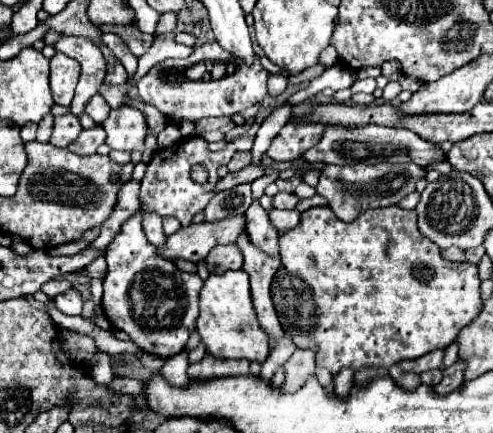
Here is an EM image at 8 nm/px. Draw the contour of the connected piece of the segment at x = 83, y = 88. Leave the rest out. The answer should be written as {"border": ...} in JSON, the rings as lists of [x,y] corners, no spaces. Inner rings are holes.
{"border":[[[61,36],[61,40],[55,44],[55,50],[75,58],[81,64],[81,78],[75,90],[75,98],[71,102],[71,112],[79,116],[89,98],[97,94],[99,86],[103,84],[103,78],[107,74],[107,60],[103,58],[101,50],[85,38]]]}

